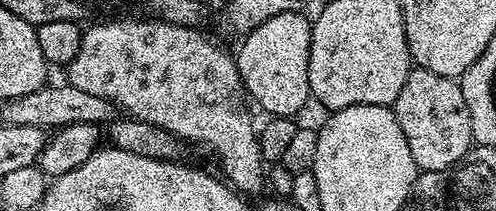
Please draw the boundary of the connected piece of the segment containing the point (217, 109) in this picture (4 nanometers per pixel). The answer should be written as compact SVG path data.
M125 17L122 21L101 21L86 28L81 34L79 52L67 66L68 84L87 91L87 95L99 95L117 106L122 114L134 121L155 123L163 131L171 131L180 141L190 146L202 145L217 156L221 164L224 180L238 194L257 193L267 185L267 164L261 158L261 141L257 129L249 118L247 110L241 106L247 94L237 70L237 59L228 53L217 41L212 41L200 28L188 29L175 23L163 23L160 19L140 19Z

